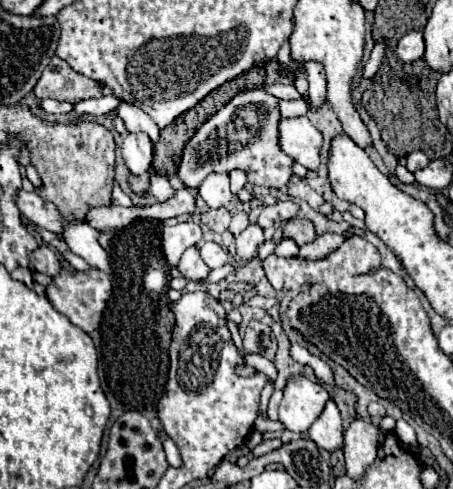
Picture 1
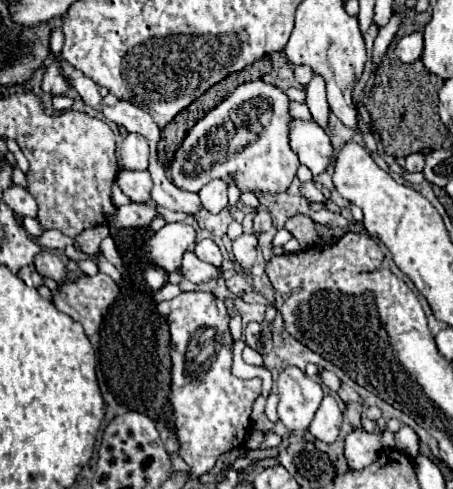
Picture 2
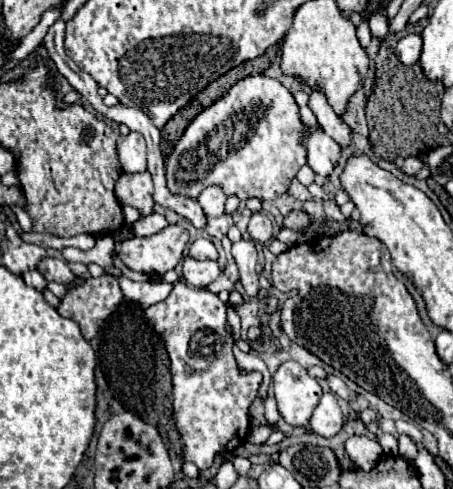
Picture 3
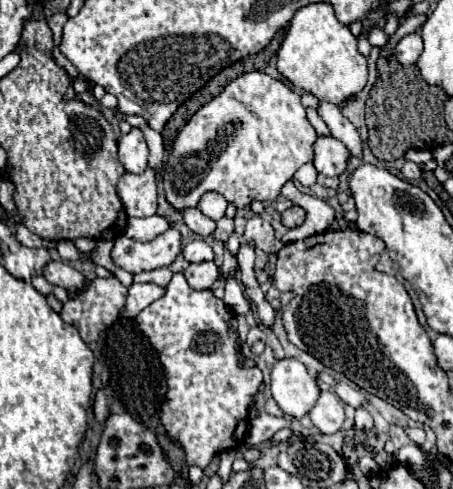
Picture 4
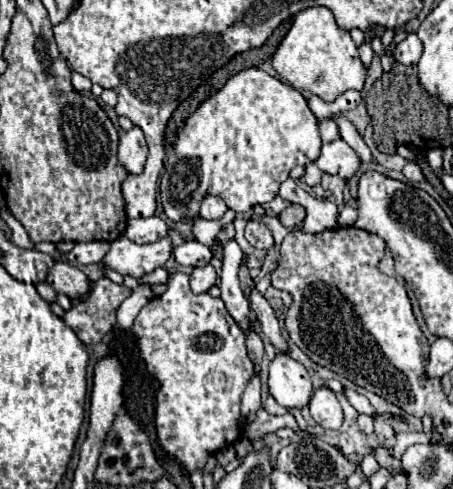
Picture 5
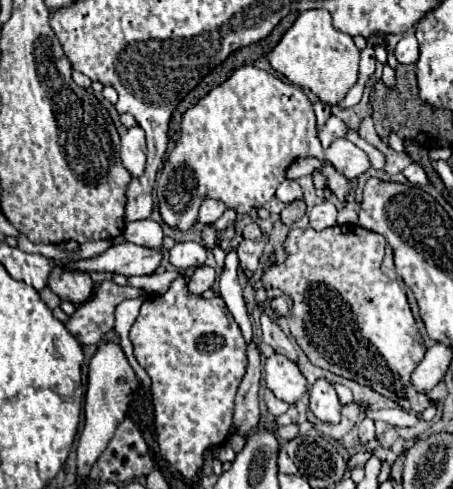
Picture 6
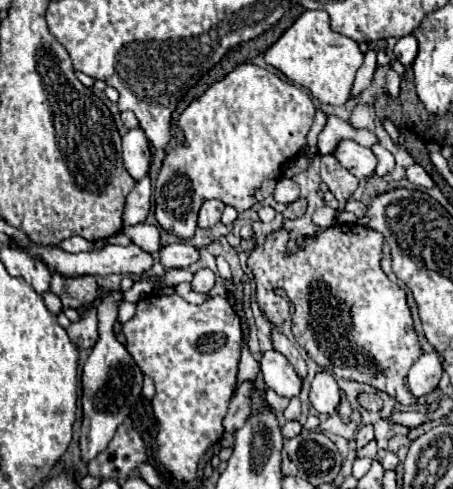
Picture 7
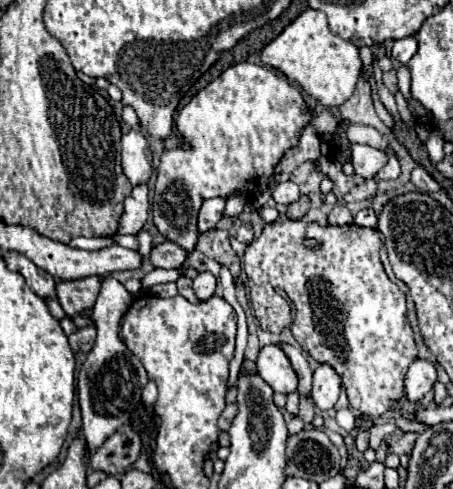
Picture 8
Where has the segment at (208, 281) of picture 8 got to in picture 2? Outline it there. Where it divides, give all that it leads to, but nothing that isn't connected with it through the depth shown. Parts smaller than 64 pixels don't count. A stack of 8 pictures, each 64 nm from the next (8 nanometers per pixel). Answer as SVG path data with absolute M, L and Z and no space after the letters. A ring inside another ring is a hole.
M186 250L186 252L184 252L180 272L182 272L184 278L188 278L188 280L194 282L194 284L206 282L206 280L210 280L210 278L218 278L218 274L220 274L220 270L218 270L216 266L202 262L192 250Z

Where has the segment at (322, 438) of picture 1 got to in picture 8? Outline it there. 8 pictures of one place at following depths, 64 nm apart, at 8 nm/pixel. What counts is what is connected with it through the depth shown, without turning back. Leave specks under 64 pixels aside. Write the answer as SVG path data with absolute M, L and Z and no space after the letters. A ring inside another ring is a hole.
M320 364L320 368L314 370L314 384L310 396L320 410L334 408L340 396L340 388L342 388L340 376L328 364Z

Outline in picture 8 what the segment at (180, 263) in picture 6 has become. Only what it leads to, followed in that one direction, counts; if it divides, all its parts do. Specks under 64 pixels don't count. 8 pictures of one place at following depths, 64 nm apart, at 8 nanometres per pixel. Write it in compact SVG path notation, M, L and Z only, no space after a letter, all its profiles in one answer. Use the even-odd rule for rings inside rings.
M166 240L164 244L154 246L150 260L156 268L182 268L188 262L190 252L184 252L184 248L180 248L178 244L172 244L170 240Z

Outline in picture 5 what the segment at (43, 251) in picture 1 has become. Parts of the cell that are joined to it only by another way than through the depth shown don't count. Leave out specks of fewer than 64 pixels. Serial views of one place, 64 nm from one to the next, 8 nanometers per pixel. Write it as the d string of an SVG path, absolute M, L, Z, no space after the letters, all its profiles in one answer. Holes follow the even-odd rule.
M56 262L46 276L46 282L56 290L64 292L68 298L82 298L90 290L90 282L82 270L70 266L68 262Z

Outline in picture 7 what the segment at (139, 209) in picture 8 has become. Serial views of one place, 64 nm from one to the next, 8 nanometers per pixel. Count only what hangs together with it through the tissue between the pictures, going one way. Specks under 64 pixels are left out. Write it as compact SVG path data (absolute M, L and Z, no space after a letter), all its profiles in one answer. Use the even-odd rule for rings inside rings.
M150 174L144 176L144 180L138 180L130 194L126 196L126 208L124 208L124 224L138 224L144 222L150 212Z

